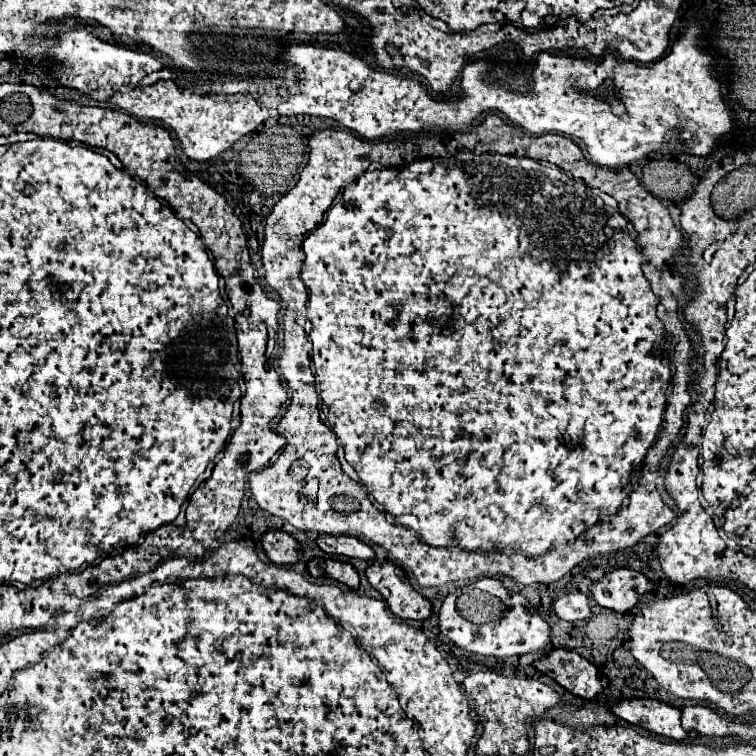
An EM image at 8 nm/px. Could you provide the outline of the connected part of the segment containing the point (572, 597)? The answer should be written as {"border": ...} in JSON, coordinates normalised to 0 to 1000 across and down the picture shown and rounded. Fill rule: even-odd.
{"border":[[[759,783],[759,786],[749,786],[741,788],[738,794],[730,796],[730,804],[735,810],[738,817],[751,820],[751,823],[762,823],[762,820],[778,820],[783,815],[783,804],[780,804],[780,791]]]}

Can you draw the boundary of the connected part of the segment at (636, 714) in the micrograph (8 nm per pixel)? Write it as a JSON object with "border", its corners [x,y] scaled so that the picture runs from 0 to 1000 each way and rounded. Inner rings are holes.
{"border":[[[849,923],[849,926],[825,926],[810,934],[810,942],[828,952],[831,958],[847,960],[862,971],[886,976],[886,979],[907,979],[913,971],[905,968],[899,958],[899,937]]]}

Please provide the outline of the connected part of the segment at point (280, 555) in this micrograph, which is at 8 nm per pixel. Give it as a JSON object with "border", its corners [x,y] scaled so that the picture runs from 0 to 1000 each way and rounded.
{"border":[[[360,701],[352,704],[347,709],[347,722],[352,735],[368,746],[368,749],[378,749],[378,746],[389,746],[399,738],[399,722],[392,712],[386,712],[384,706],[373,704],[373,701]]]}

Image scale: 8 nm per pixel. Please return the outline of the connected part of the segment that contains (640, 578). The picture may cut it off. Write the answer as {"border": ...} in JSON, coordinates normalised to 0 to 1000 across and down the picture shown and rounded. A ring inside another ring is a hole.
{"border":[[[820,751],[802,759],[780,780],[794,802],[807,804],[812,810],[831,810],[847,796],[852,786],[865,783],[865,770],[860,770],[847,757],[839,757],[833,751]]]}

